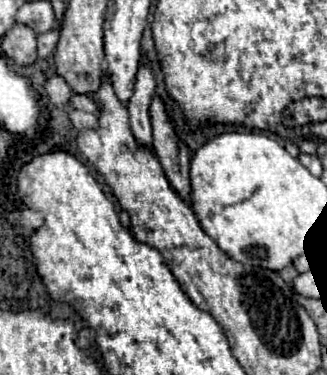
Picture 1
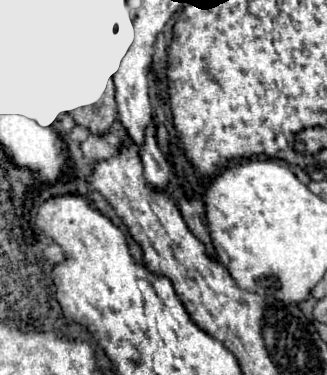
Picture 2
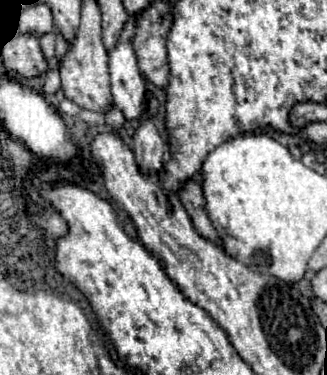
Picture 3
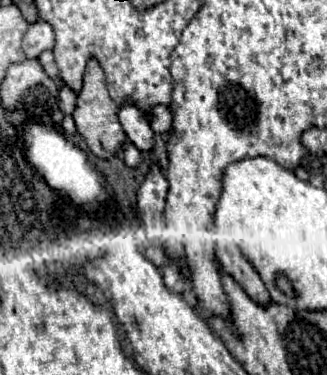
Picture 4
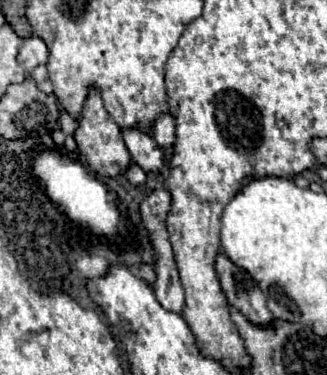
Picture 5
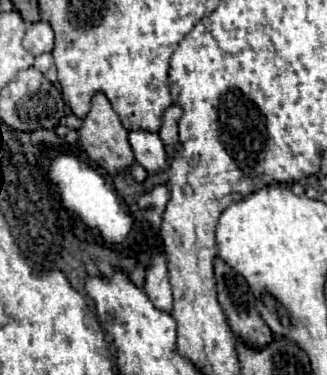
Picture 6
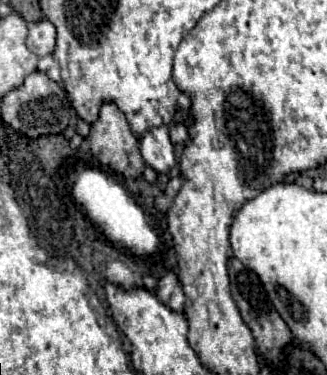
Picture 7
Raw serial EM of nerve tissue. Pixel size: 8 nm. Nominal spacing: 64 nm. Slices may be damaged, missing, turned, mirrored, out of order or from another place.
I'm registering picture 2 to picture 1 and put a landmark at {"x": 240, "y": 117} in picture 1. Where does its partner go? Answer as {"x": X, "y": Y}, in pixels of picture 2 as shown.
{"x": 250, "y": 143}

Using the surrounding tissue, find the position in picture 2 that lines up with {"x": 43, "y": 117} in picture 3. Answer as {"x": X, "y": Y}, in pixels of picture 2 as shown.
{"x": 50, "y": 147}

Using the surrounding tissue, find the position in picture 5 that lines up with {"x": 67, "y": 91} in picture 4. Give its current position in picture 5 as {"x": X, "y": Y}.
{"x": 65, "y": 105}

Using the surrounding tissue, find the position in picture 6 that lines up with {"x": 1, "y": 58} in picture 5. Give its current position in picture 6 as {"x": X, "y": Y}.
{"x": 8, "y": 40}

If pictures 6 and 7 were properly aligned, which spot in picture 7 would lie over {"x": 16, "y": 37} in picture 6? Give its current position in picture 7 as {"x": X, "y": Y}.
{"x": 19, "y": 36}

